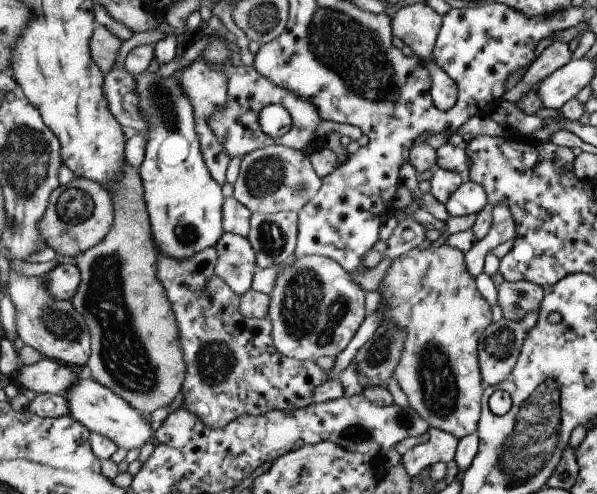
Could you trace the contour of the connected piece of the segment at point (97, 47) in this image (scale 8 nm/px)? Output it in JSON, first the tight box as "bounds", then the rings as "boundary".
{"bounds":[91,25,122,75],"boundary":[[[96,25],[91,39],[91,55],[105,75],[115,69],[120,47],[122,39],[114,35],[114,31],[106,29],[104,25]]]}

